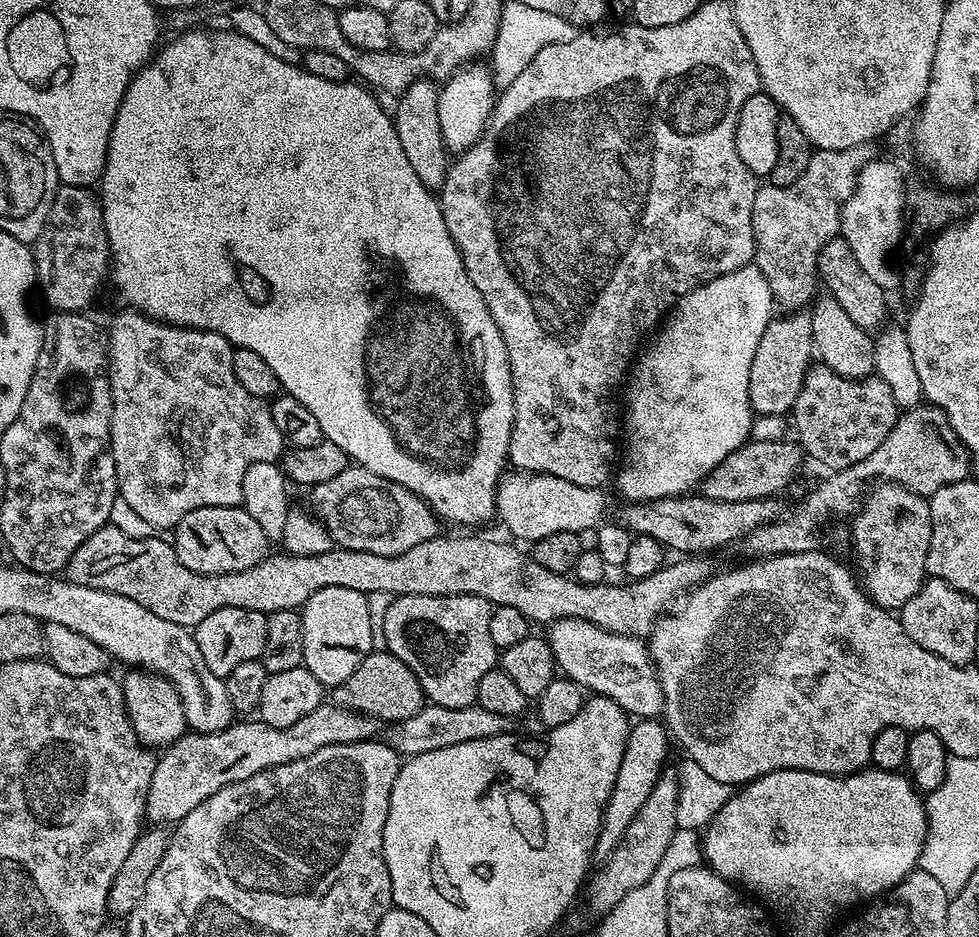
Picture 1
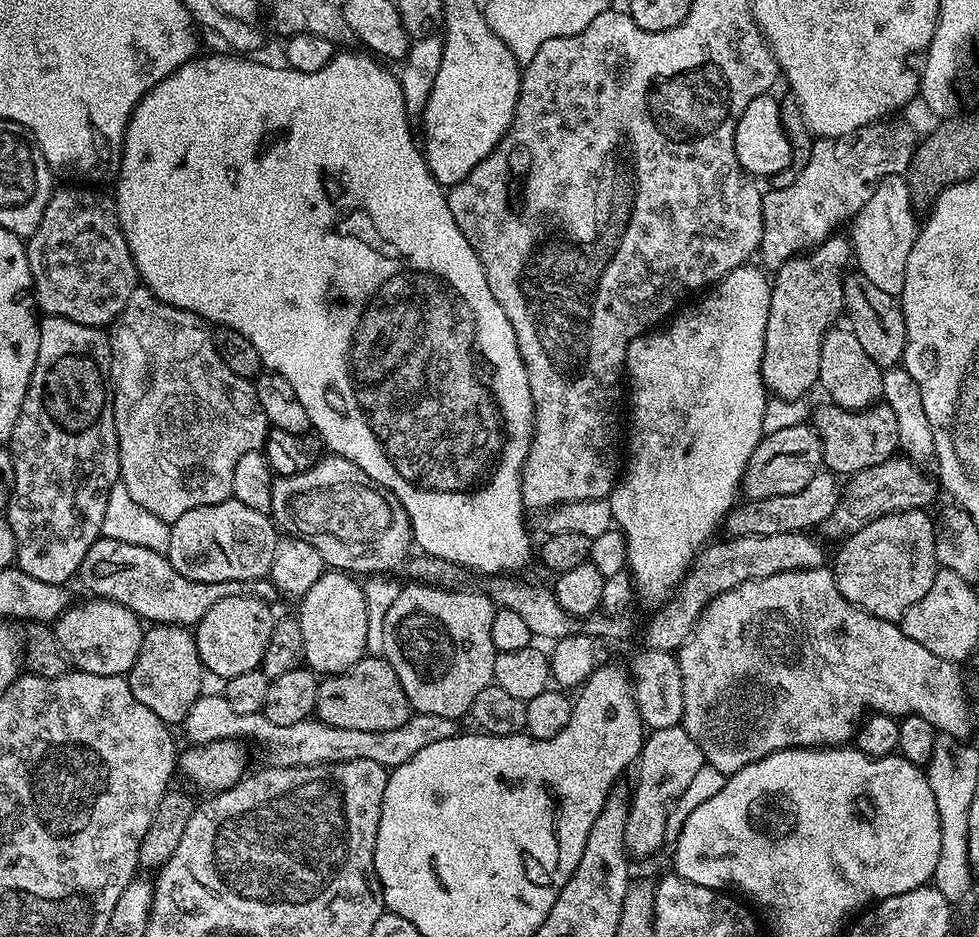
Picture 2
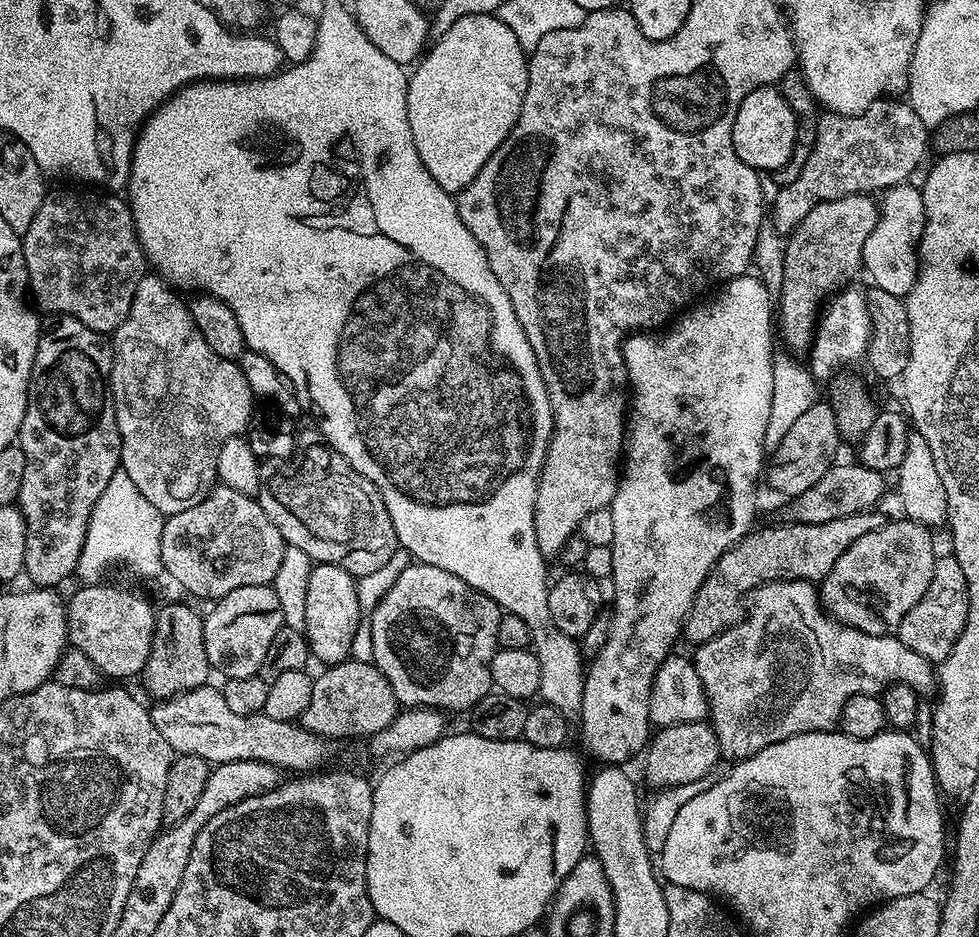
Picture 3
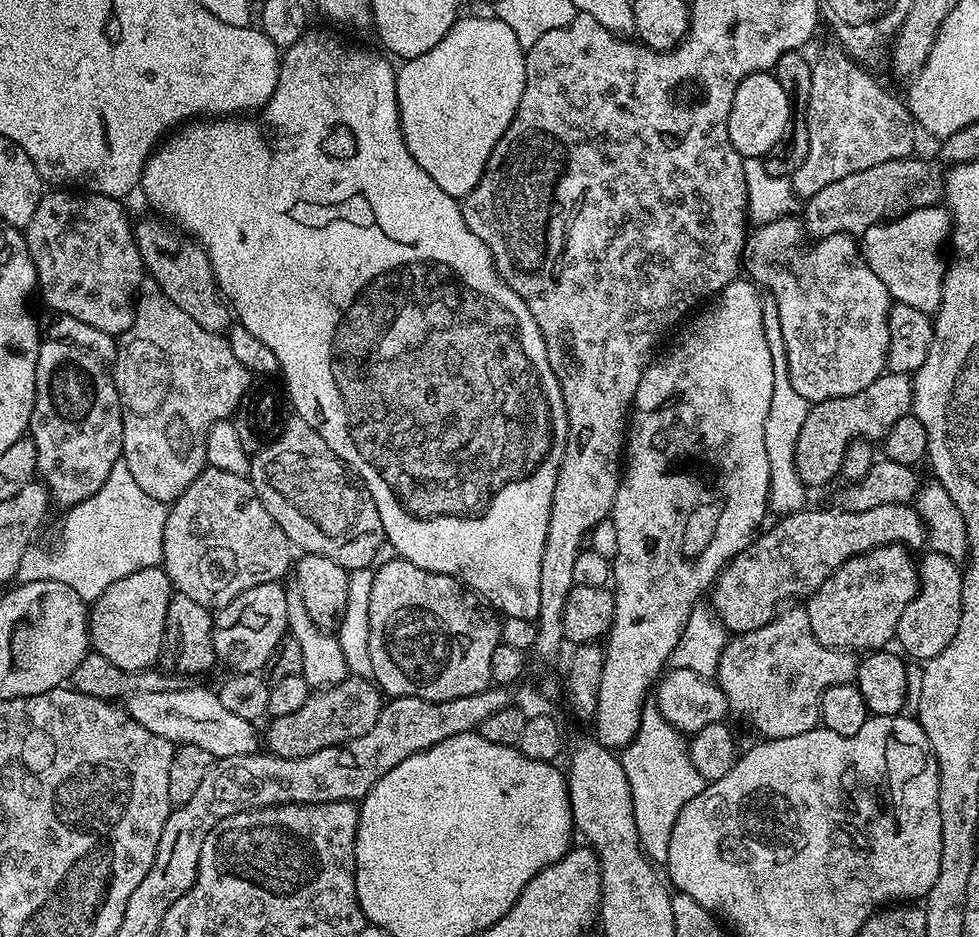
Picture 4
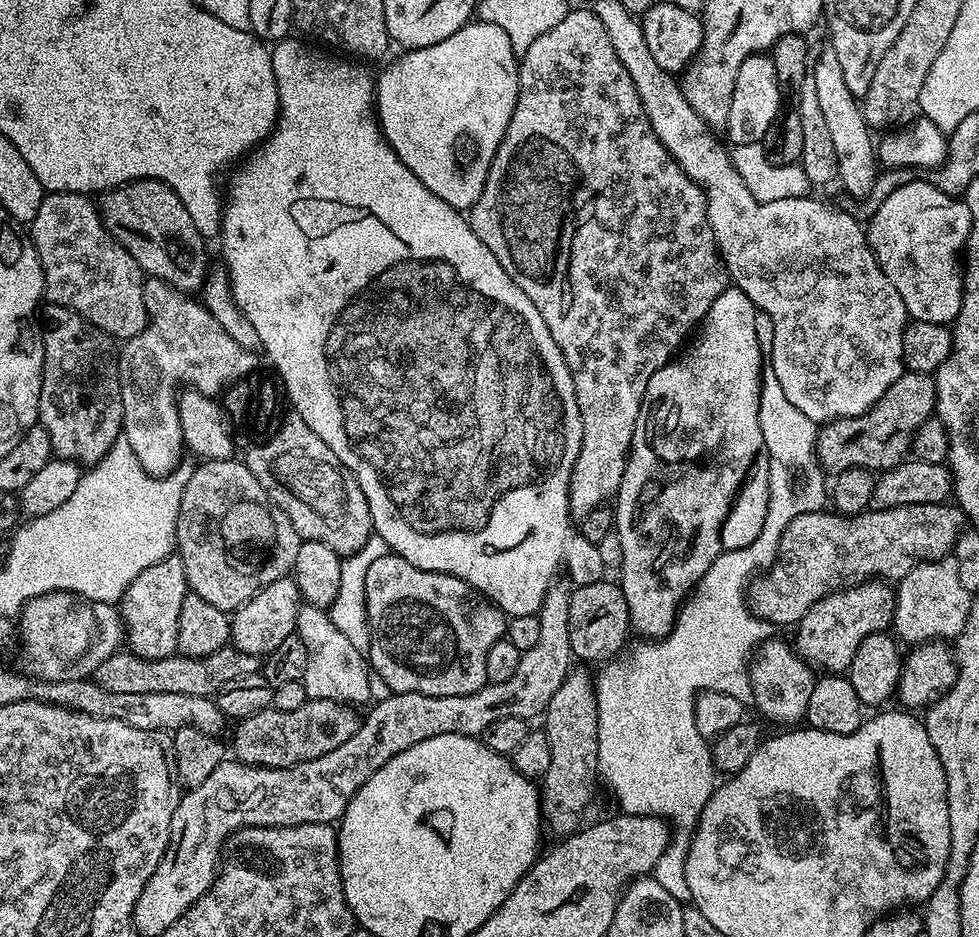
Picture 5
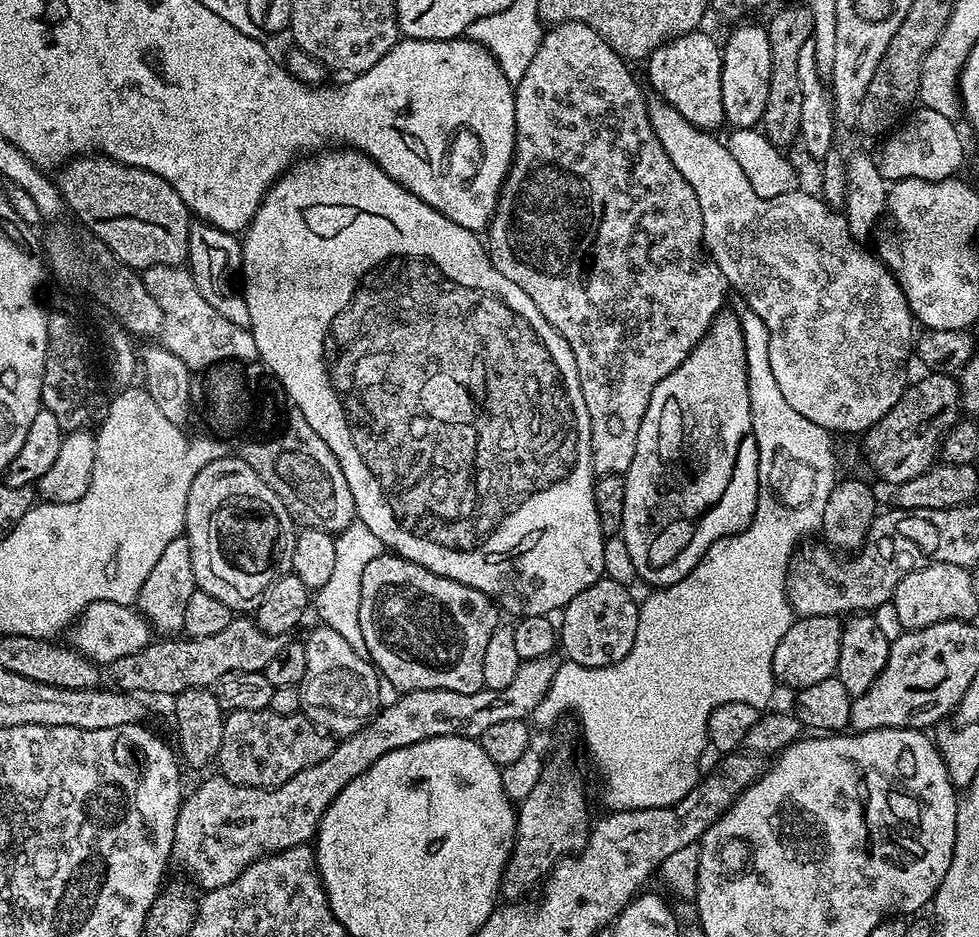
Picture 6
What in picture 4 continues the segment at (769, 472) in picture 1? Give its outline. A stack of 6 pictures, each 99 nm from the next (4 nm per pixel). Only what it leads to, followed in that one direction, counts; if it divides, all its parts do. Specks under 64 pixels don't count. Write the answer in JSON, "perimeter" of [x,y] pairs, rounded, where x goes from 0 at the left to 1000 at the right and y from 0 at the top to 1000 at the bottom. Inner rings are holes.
{"perimeter":[[[904,396],[885,416],[864,425],[848,425],[826,434],[823,450],[815,463],[811,493],[819,514],[826,522],[838,521],[858,508],[860,489],[871,470],[902,471],[917,446],[932,439],[932,401]]]}

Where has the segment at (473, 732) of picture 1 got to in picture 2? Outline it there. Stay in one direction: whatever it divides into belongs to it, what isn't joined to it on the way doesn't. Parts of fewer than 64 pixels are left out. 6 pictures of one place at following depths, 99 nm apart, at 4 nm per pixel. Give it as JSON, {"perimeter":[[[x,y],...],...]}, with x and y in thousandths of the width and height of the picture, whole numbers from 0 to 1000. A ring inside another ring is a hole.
{"perimeter":[[[208,741],[190,762],[186,780],[193,785],[196,794],[213,794],[220,790],[263,790],[274,806],[273,814],[279,820],[322,820],[325,815],[377,811],[399,822],[411,818],[411,813],[419,813],[419,809],[427,805],[427,800],[440,796],[443,792],[451,792],[451,788],[467,784],[466,776],[467,769],[430,760],[411,771],[411,775],[402,775],[402,779],[385,781],[349,779],[349,775],[337,775],[322,766],[300,771],[300,775],[280,775],[280,771],[273,768],[267,761],[243,762],[227,741]]]}

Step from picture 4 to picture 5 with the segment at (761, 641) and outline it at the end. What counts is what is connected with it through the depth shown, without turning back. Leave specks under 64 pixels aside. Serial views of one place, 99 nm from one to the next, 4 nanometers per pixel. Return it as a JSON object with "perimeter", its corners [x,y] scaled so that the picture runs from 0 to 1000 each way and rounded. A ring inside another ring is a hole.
{"perimeter":[[[793,682],[781,683],[766,705],[764,723],[768,729],[768,747],[776,755],[776,760],[782,767],[790,768],[793,773],[801,773],[797,775],[809,775],[824,765],[827,736],[831,736],[835,723],[829,710],[821,708],[806,684],[804,687],[801,683]]]}

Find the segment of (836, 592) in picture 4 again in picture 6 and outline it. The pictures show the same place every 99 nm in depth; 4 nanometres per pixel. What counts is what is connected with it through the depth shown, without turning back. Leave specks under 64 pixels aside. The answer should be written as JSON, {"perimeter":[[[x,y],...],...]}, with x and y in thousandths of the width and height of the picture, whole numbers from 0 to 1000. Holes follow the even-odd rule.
{"perimeter":[[[818,657],[810,661],[807,672],[803,672],[803,677],[799,677],[799,685],[795,685],[795,694],[791,694],[789,718],[794,727],[798,731],[806,730],[809,736],[816,736],[854,721],[861,671],[857,657]]]}

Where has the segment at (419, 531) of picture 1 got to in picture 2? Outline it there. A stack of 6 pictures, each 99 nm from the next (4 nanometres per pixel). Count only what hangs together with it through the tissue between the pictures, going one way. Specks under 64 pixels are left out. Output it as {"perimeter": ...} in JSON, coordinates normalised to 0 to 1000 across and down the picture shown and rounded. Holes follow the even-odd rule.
{"perimeter":[[[331,485],[308,505],[299,508],[282,508],[278,513],[276,551],[293,571],[317,578],[329,591],[336,607],[368,613],[396,613],[418,597],[423,585],[421,558],[415,544],[401,525],[383,517],[362,493],[342,485]]]}

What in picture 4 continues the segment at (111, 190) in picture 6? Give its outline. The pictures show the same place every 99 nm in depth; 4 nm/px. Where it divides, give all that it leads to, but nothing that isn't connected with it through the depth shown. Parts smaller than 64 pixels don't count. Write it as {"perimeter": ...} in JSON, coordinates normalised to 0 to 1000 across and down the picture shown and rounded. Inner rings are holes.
{"perimeter":[[[163,233],[155,234],[159,235],[140,234],[137,239],[139,261],[148,291],[166,309],[170,318],[174,318],[174,322],[178,322],[178,327],[182,327],[182,331],[186,331],[193,339],[198,339],[198,344],[202,344],[206,352],[232,355],[239,345],[239,334],[234,321],[229,319],[225,308],[221,306],[212,269],[175,238]]]}

